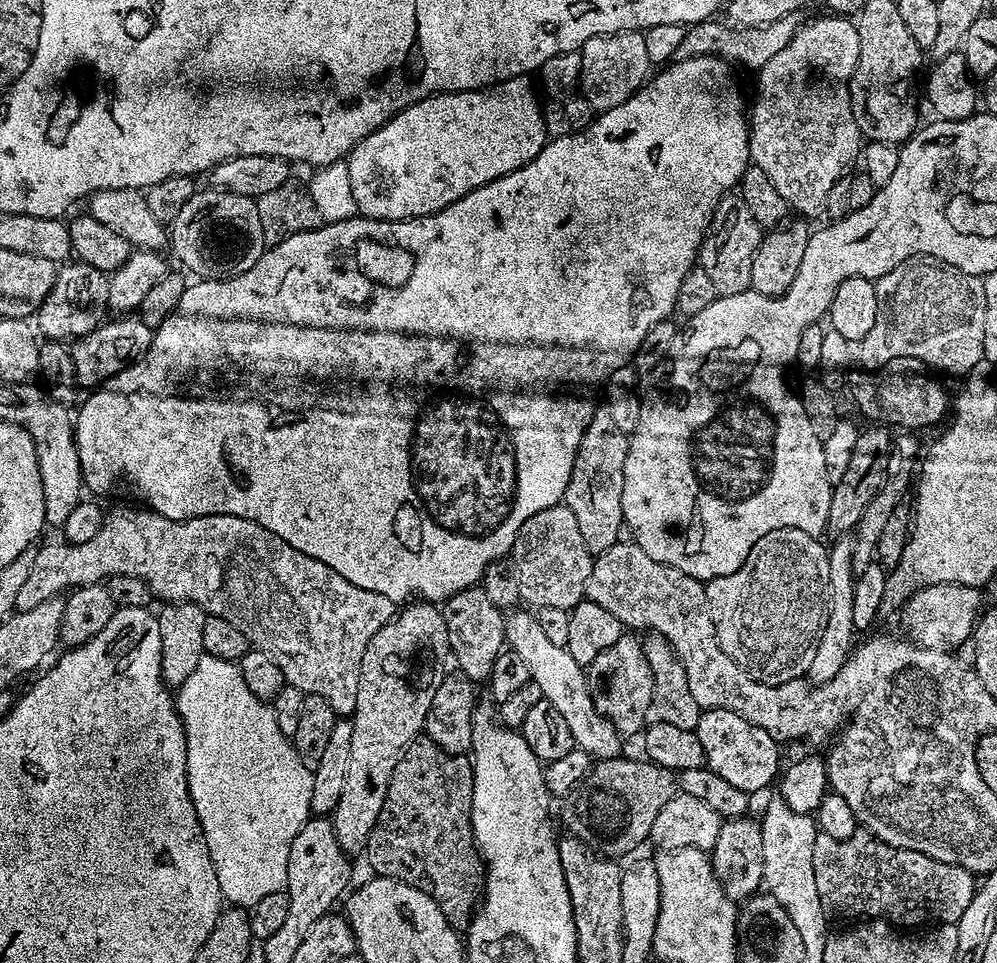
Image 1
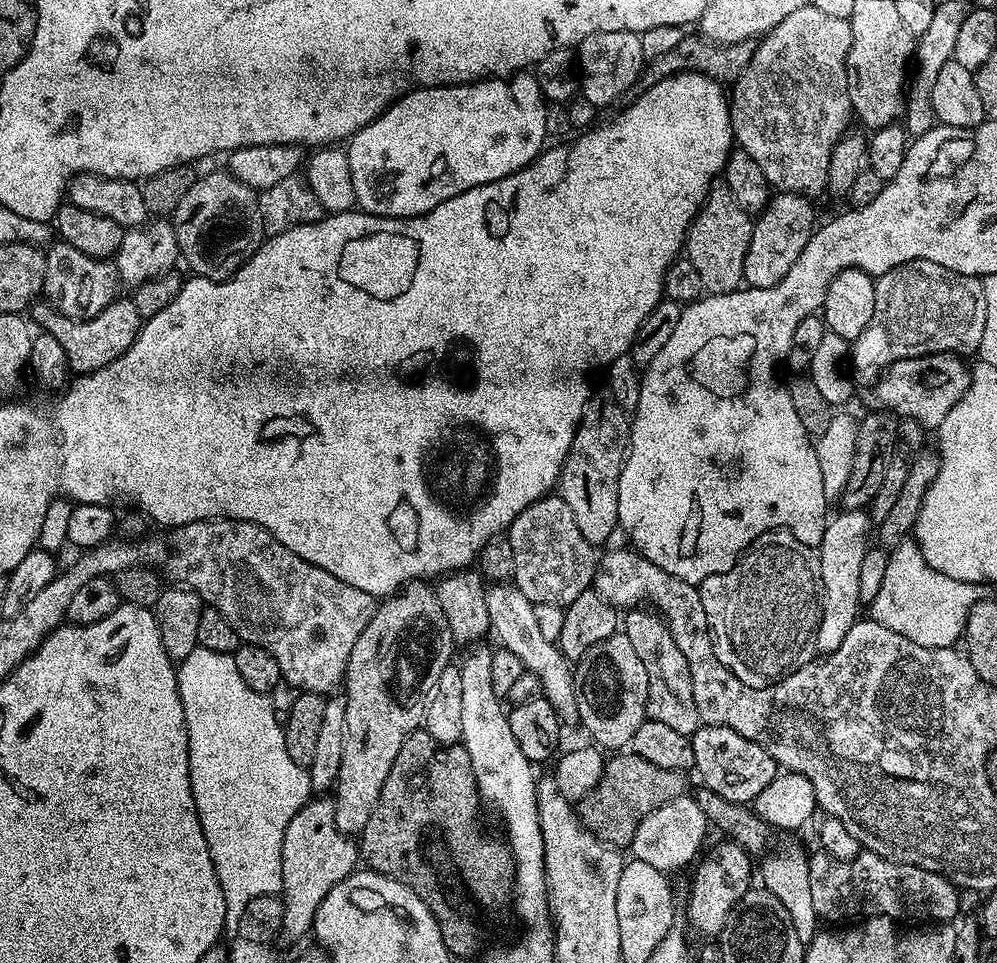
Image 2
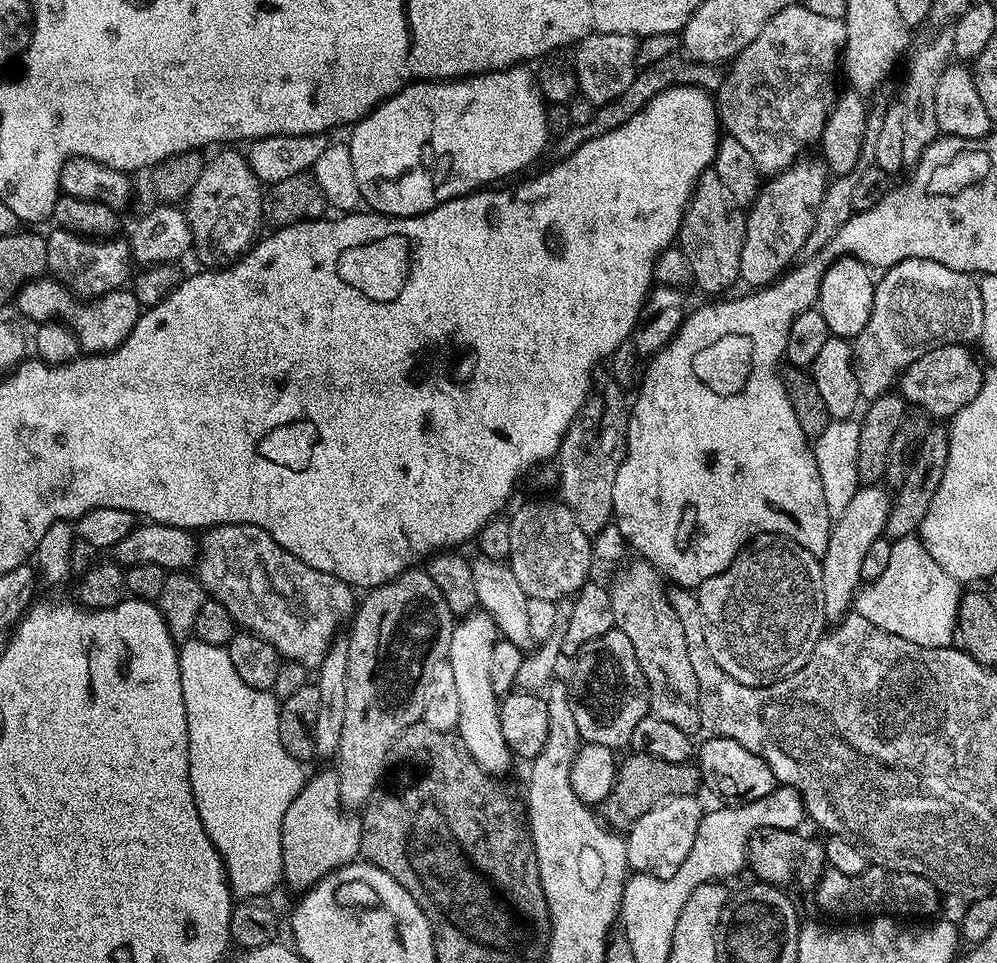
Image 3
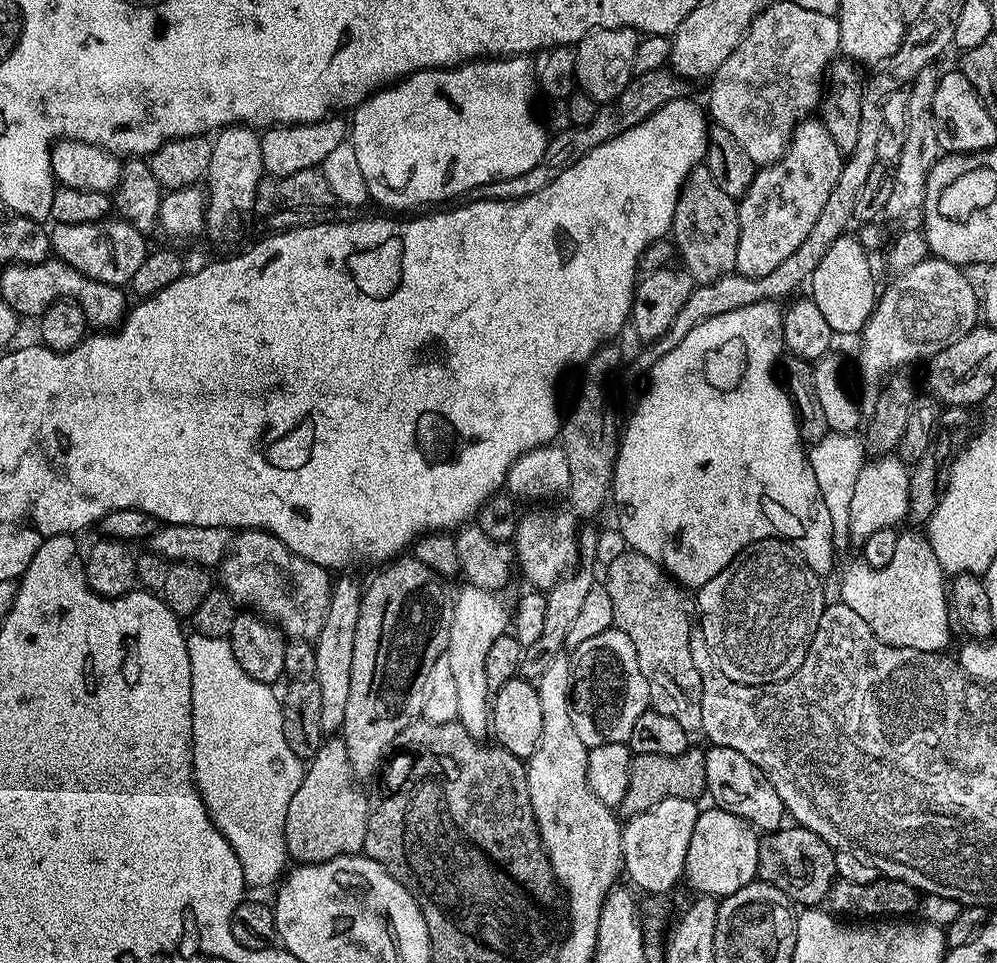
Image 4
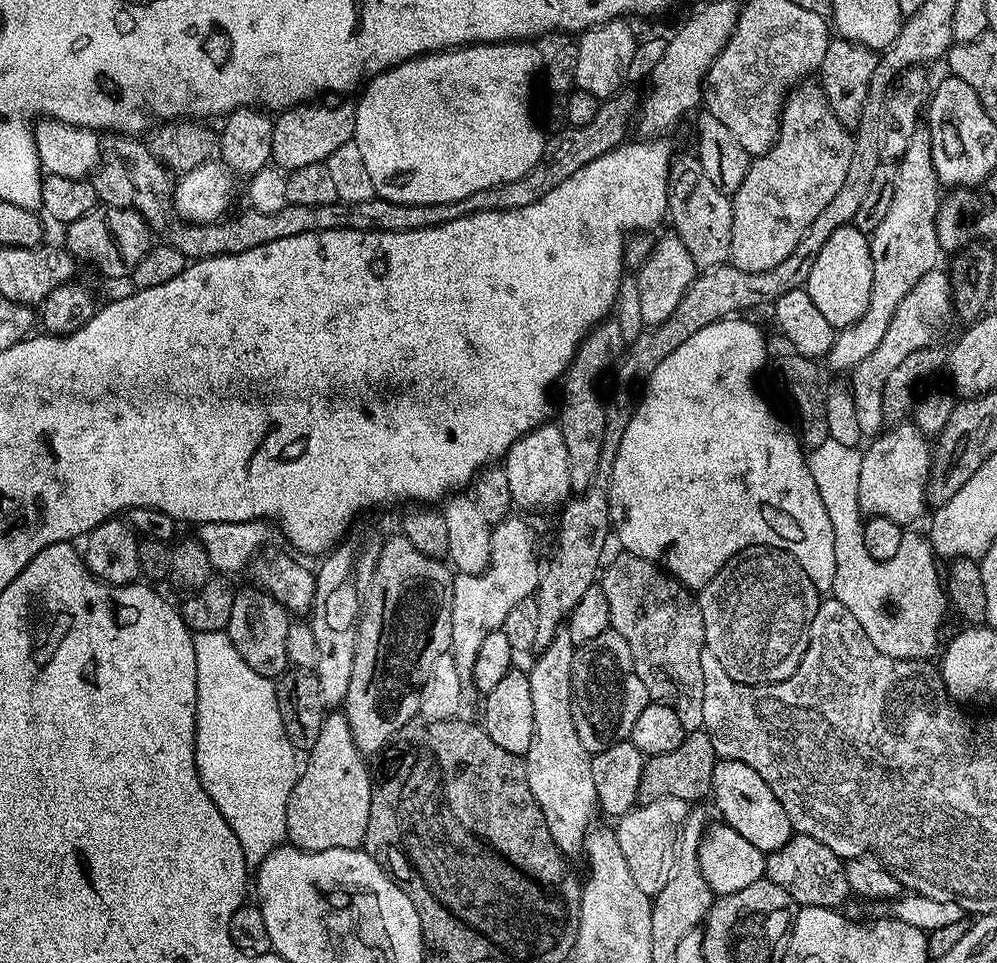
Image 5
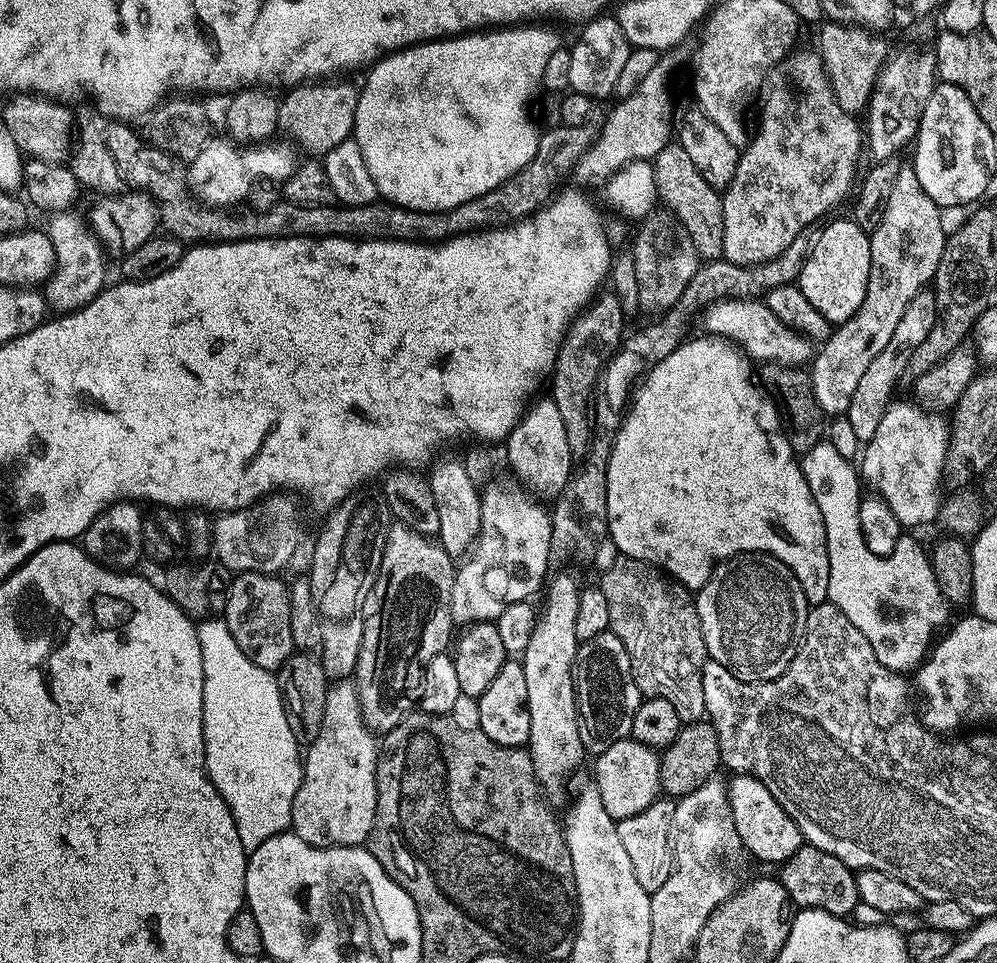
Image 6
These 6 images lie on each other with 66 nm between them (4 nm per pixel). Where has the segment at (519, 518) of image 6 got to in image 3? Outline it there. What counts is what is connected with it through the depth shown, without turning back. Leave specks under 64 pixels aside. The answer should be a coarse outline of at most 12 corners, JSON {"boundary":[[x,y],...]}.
{"boundary":[[477,610],[453,627],[458,734],[485,772],[514,757],[490,679],[496,624]]}

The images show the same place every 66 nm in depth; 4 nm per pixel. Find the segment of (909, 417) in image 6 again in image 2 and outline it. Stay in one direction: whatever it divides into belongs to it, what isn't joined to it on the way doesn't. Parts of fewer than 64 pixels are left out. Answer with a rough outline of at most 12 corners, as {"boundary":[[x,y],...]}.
{"boundary":[[840,510],[820,553],[817,653],[833,652],[861,615],[858,566],[868,515]]}

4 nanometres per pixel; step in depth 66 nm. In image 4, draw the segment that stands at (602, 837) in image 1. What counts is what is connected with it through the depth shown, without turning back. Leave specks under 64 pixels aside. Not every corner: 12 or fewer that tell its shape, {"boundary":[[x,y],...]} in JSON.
{"boundary":[[633,755],[626,798],[631,818],[662,798],[699,801],[707,793],[706,758]]}

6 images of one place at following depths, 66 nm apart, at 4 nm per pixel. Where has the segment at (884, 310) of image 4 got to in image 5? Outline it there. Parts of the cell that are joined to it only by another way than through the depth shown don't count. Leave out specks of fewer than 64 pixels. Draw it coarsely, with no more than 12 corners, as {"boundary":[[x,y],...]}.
{"boundary":[[947,271],[922,274],[874,354],[851,373],[864,438],[880,435],[882,386],[954,320]]}

